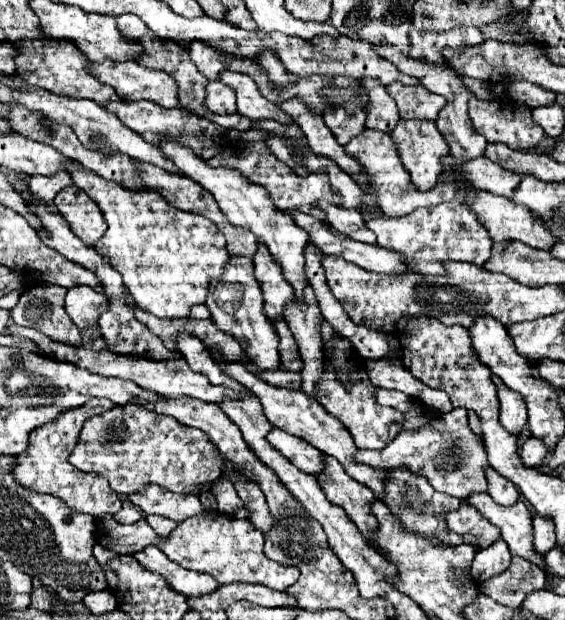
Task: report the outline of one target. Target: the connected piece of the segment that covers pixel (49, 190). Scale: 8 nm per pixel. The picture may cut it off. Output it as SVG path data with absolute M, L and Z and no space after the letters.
M68 171L50 175L50 177L42 177L42 175L34 175L28 179L28 191L36 201L42 203L52 203L56 193L62 191L64 187L72 185L72 177Z

